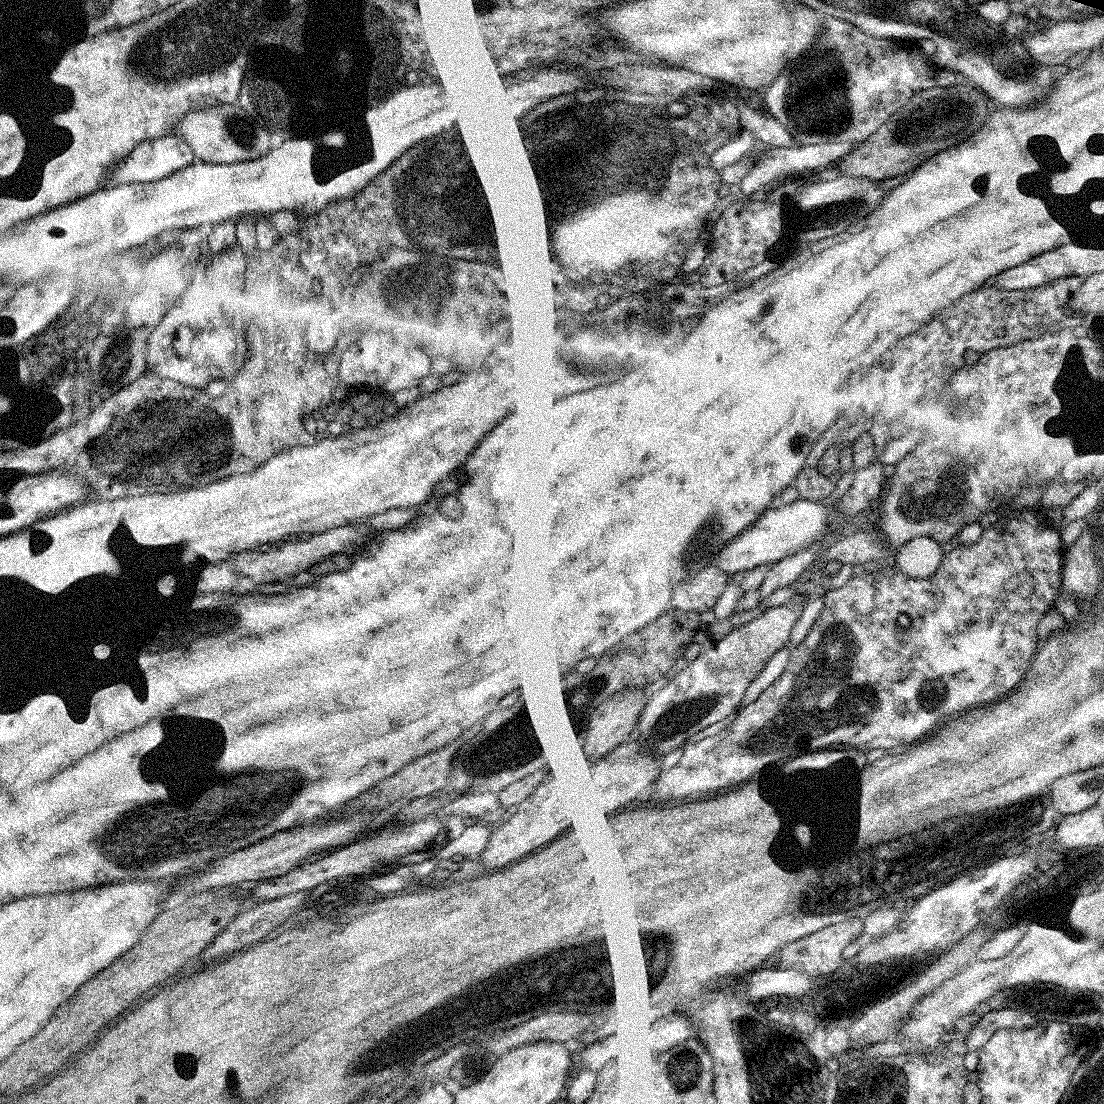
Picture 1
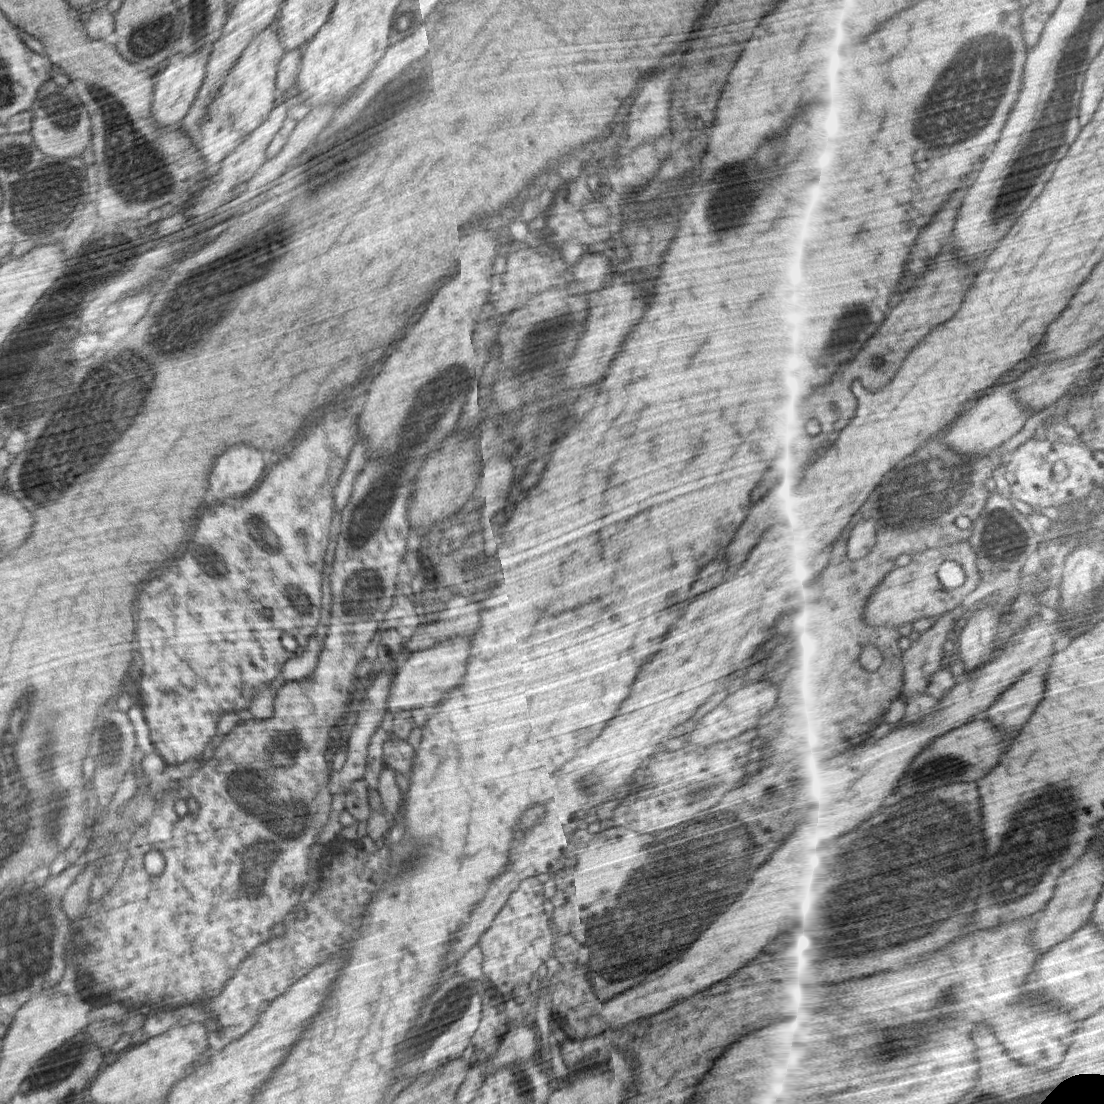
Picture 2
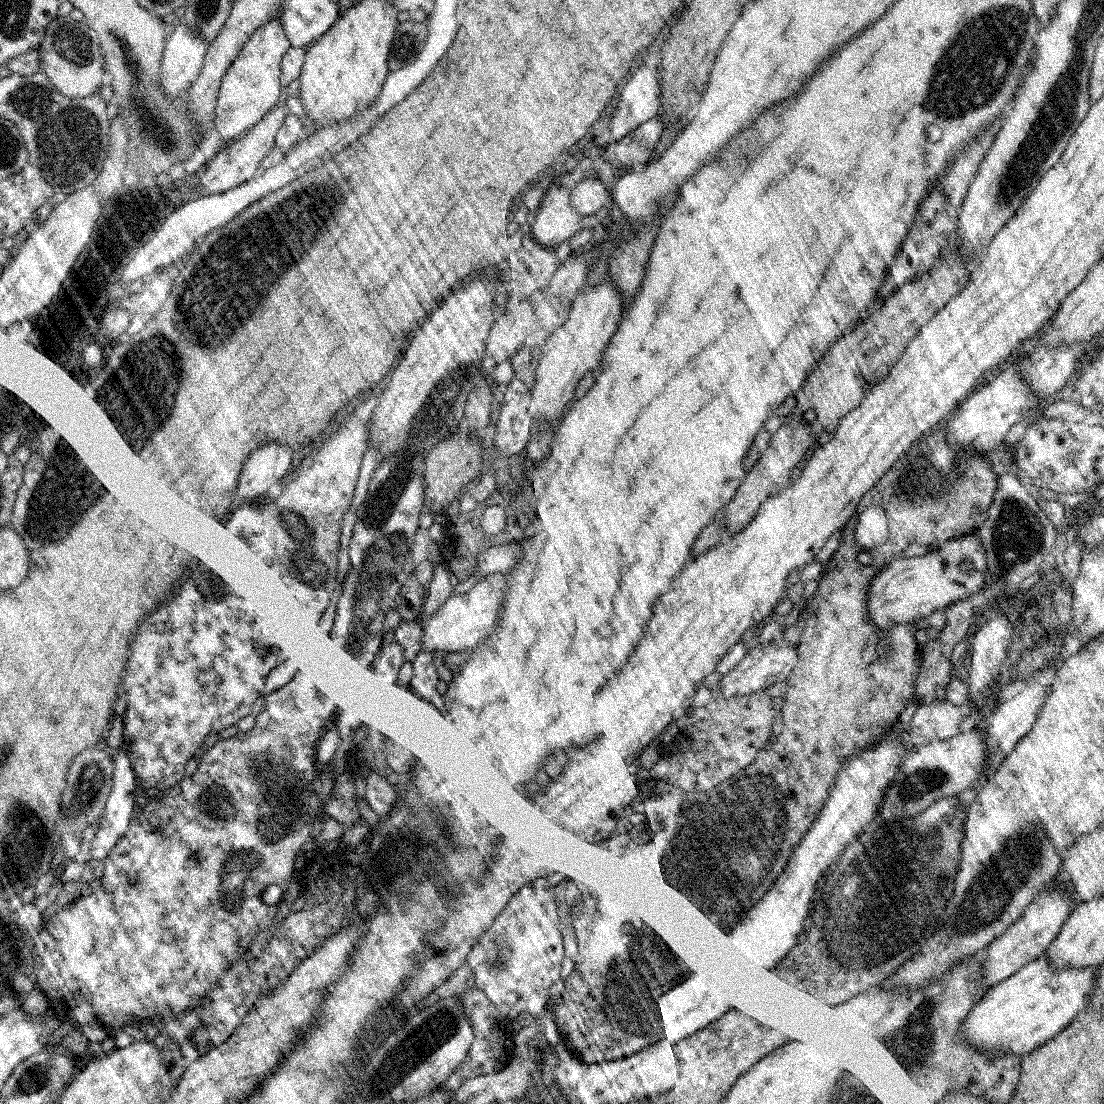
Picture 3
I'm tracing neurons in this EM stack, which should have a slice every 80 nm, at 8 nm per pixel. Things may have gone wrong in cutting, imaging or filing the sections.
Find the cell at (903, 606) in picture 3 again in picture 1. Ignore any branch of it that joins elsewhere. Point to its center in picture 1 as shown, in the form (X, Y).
(215, 348)

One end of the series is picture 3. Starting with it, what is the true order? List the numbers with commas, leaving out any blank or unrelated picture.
3, 2, 1

